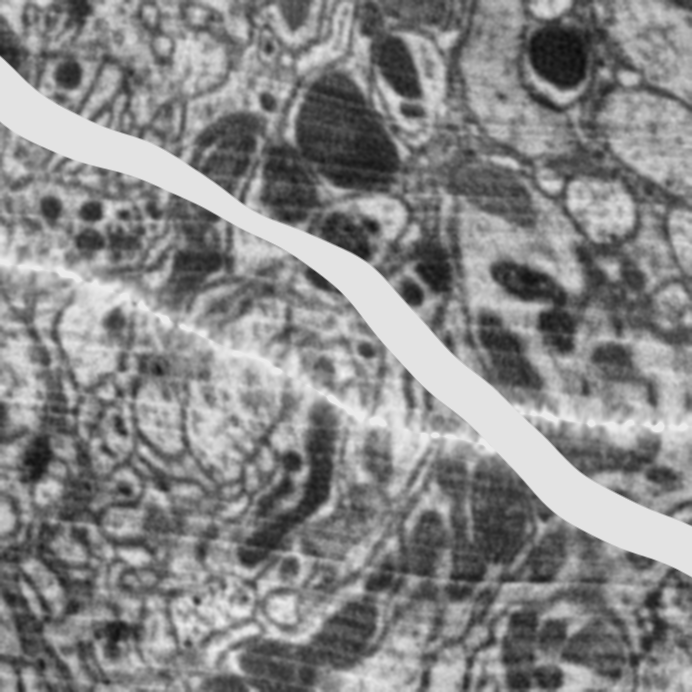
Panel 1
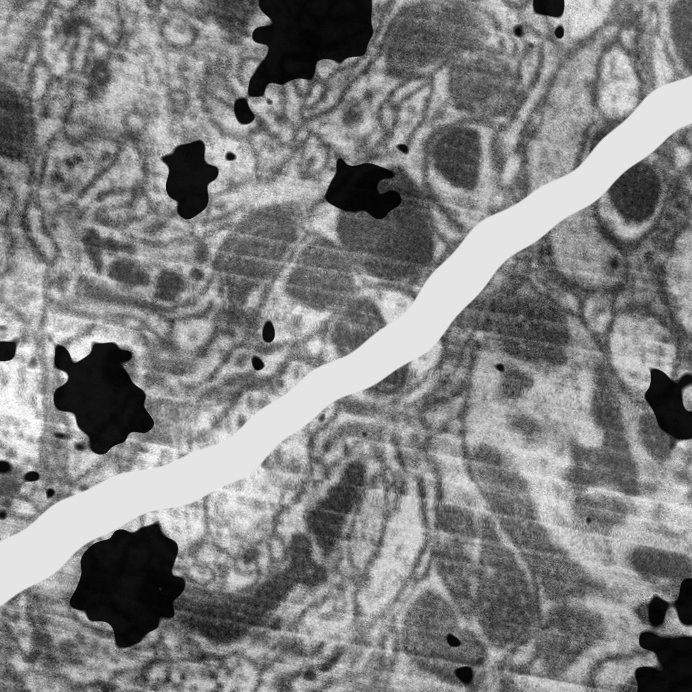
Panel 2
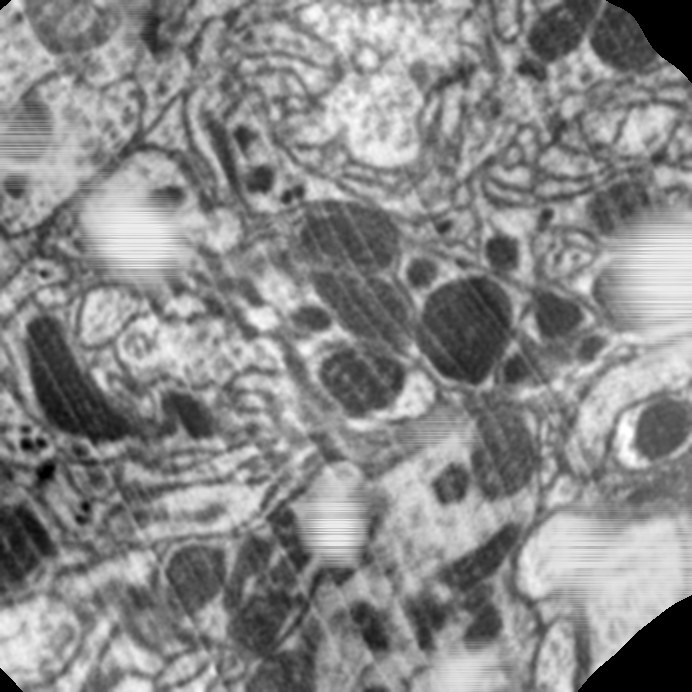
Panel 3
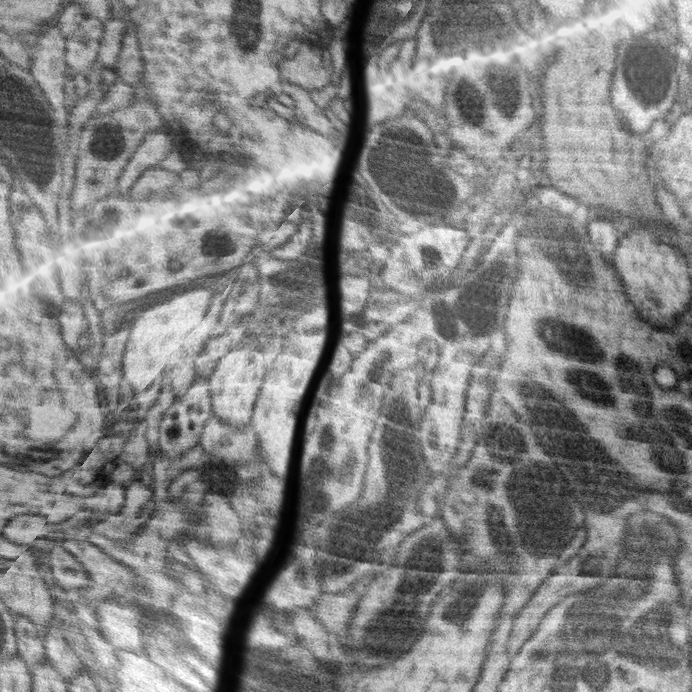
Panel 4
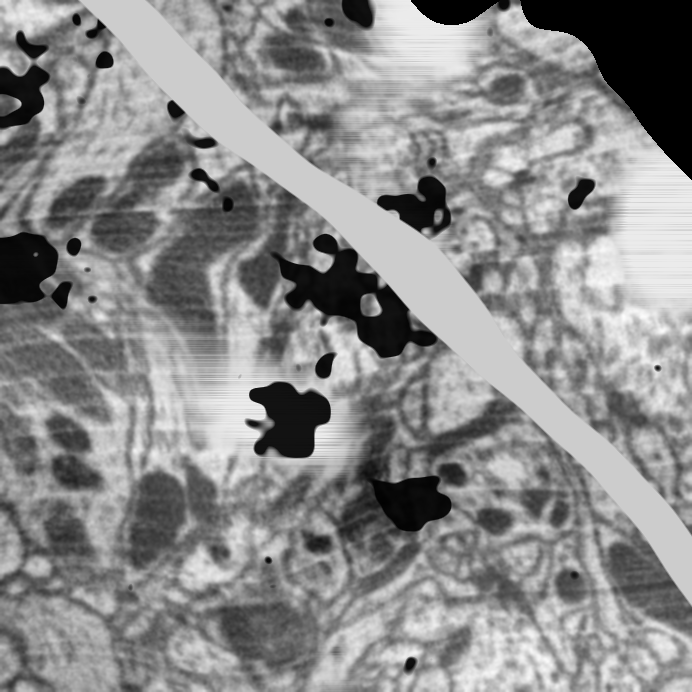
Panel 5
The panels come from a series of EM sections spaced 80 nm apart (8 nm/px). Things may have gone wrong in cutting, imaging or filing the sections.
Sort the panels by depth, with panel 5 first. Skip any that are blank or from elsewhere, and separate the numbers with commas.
5, 4, 1, 2, 3

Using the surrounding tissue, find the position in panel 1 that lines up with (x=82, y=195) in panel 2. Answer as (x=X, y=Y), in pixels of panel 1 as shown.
(x=40, y=168)

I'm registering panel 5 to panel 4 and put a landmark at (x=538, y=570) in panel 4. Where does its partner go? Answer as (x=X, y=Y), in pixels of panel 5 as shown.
(x=4, y=227)

